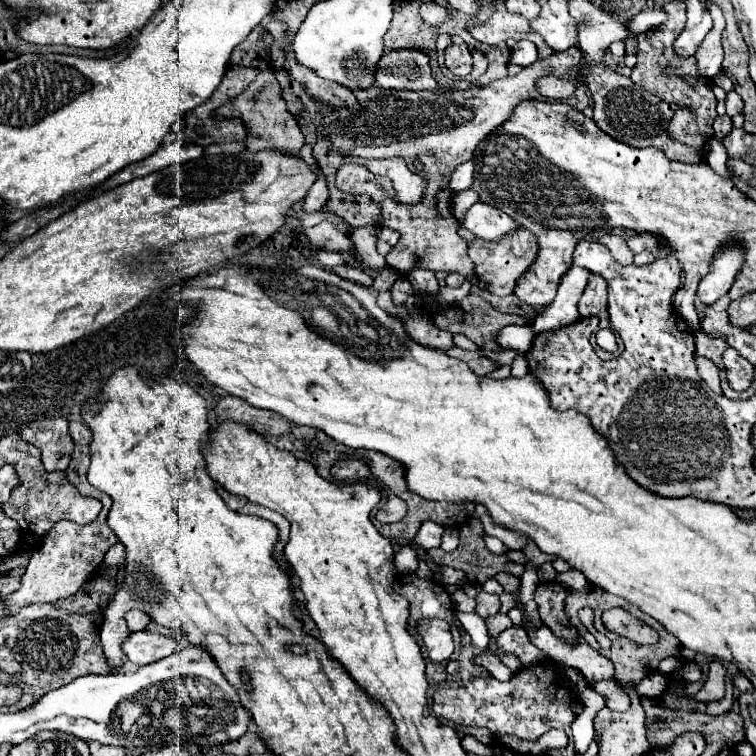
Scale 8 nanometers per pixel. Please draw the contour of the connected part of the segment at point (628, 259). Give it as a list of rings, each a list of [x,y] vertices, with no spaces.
[[[606,234],[606,236],[600,238],[600,242],[608,246],[608,250],[612,252],[612,256],[614,256],[618,262],[622,262],[622,264],[632,264],[634,254],[632,254],[632,250],[628,250],[628,246],[626,246],[626,242],[624,242],[622,236]]]

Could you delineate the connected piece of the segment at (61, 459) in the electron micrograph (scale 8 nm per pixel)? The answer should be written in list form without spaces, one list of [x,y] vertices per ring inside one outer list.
[[[66,418],[36,420],[26,426],[20,434],[24,440],[32,442],[42,452],[42,462],[48,472],[68,468],[74,442],[70,438]]]

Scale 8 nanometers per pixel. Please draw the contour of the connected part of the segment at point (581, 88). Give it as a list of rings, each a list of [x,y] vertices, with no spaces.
[[[578,84],[578,90],[576,90],[576,94],[574,94],[572,98],[566,98],[564,102],[568,102],[570,106],[574,106],[576,110],[584,110],[584,108],[588,106],[588,102],[590,102],[588,88],[586,88],[584,84]]]

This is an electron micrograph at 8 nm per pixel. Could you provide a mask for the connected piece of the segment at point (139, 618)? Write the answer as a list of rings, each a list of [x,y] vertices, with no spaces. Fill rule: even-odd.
[[[128,610],[128,612],[124,614],[124,620],[126,620],[130,632],[144,630],[144,628],[148,626],[148,622],[150,622],[150,618],[146,618],[146,614],[142,614],[142,612],[138,612],[138,610]]]

